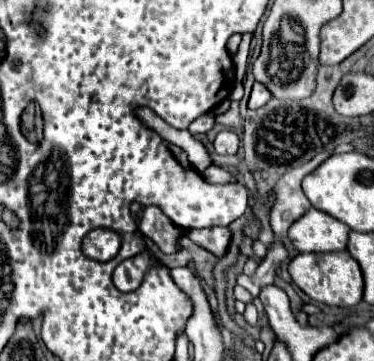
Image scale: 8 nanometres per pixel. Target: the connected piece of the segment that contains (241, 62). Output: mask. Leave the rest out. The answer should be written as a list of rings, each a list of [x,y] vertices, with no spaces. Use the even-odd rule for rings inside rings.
[[[253,33],[242,35],[241,45],[239,45],[237,53],[232,57],[233,64],[235,65],[235,80],[237,82],[242,82],[246,75],[249,65],[251,39],[253,39]]]

